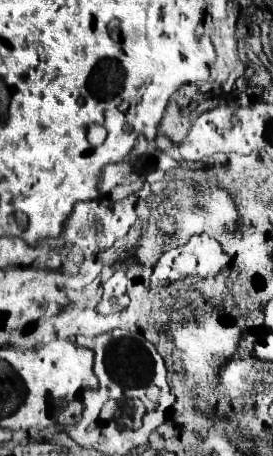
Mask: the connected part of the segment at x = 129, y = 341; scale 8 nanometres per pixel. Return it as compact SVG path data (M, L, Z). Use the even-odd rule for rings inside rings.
M101 334L95 338L77 338L77 342L85 348L91 348L95 352L95 374L99 378L99 388L95 390L83 390L83 402L85 402L85 414L83 422L77 426L77 434L95 434L95 406L103 406L107 400L141 400L145 406L145 416L141 418L141 440L147 440L153 428L157 428L169 408L175 402L175 396L169 390L169 384L165 380L165 364L161 362L161 356L157 354L155 346L147 342L145 338L113 338L113 334ZM117 346L117 356L115 356Z

